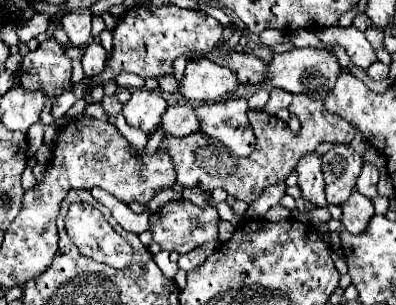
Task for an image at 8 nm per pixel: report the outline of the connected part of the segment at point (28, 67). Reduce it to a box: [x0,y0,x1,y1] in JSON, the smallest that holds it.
[20,39,72,99]

